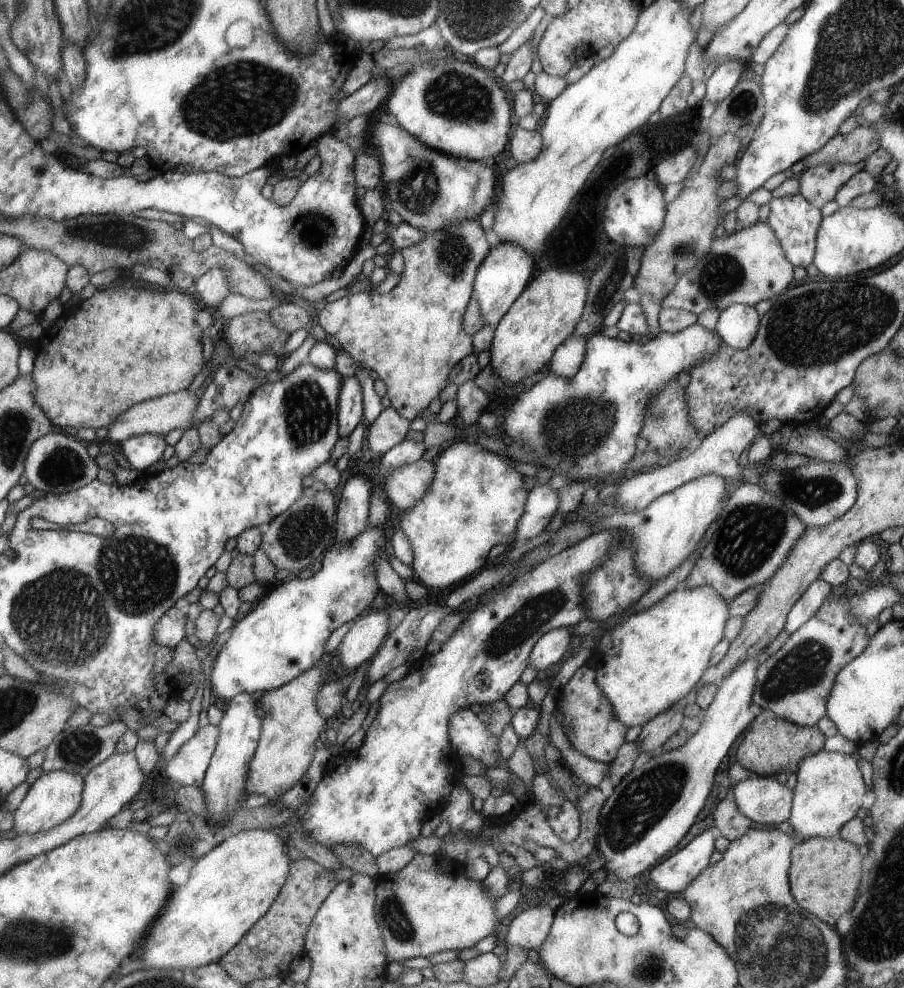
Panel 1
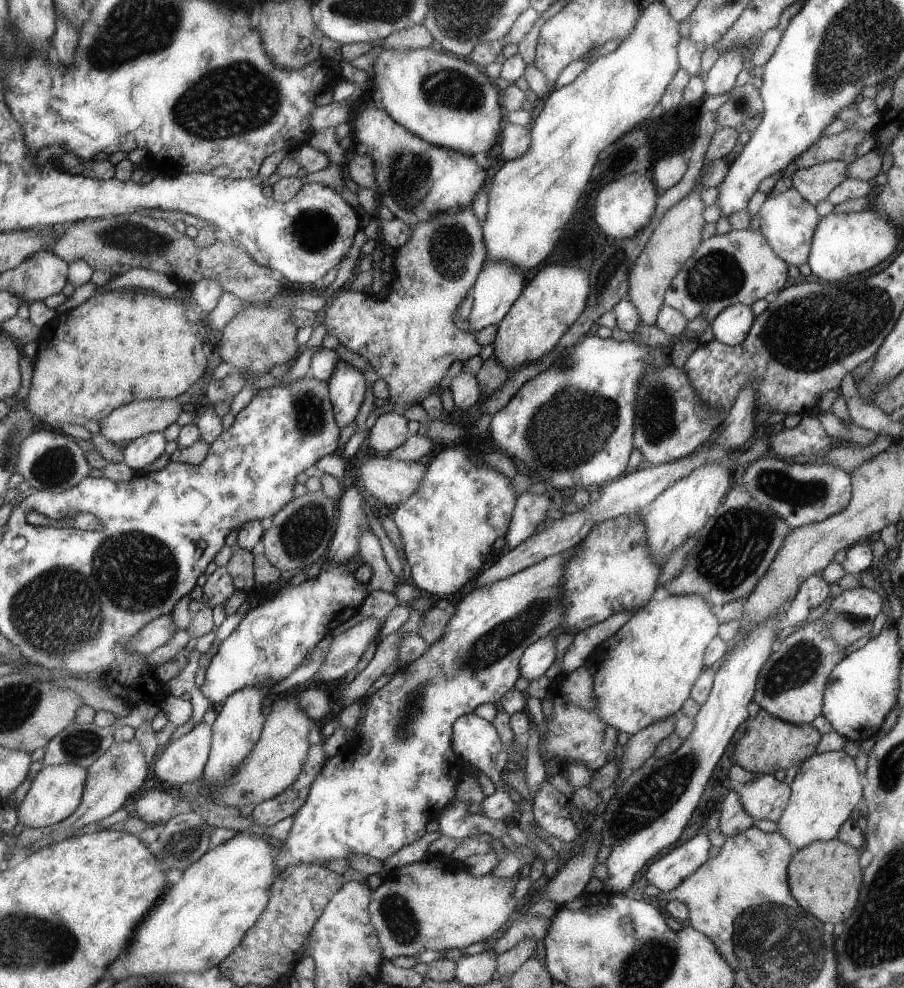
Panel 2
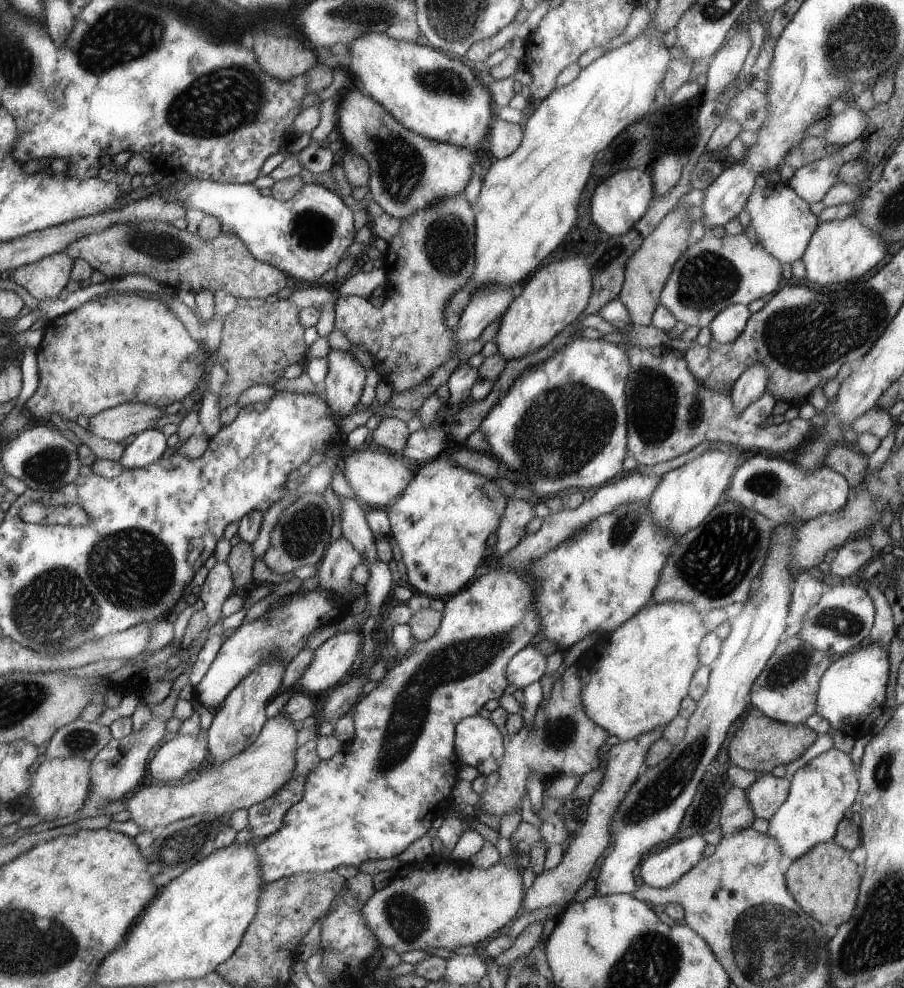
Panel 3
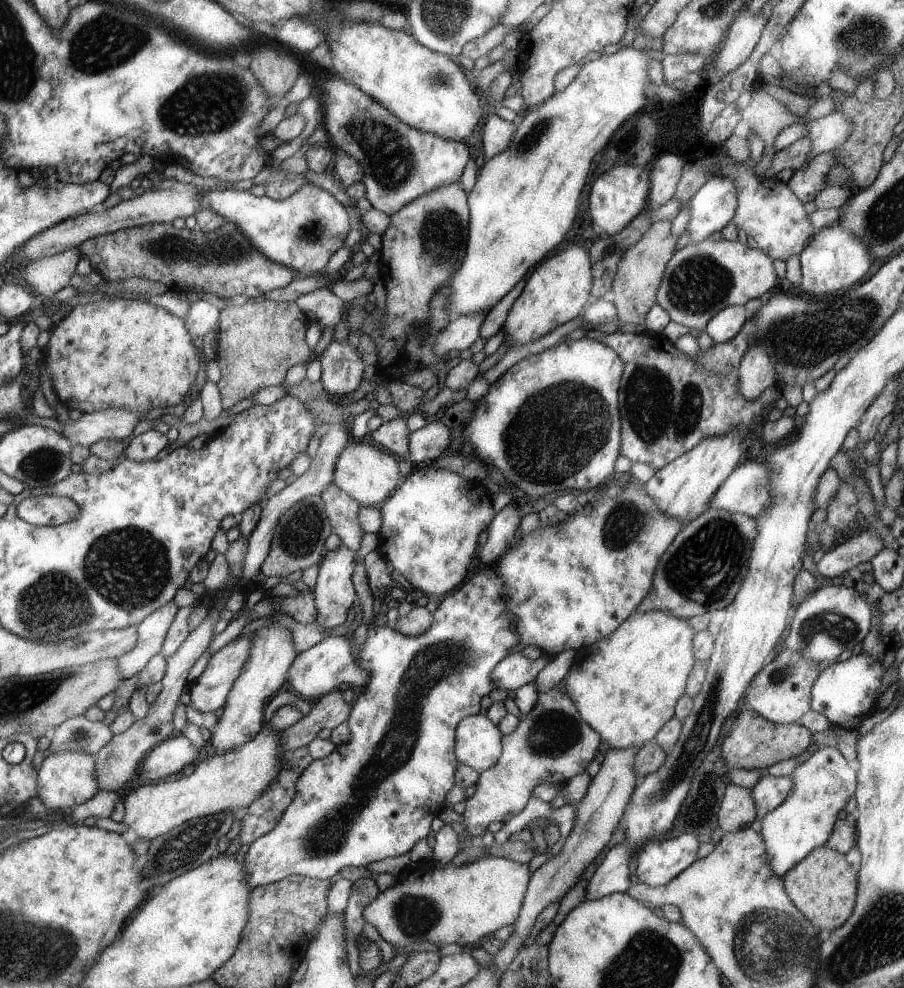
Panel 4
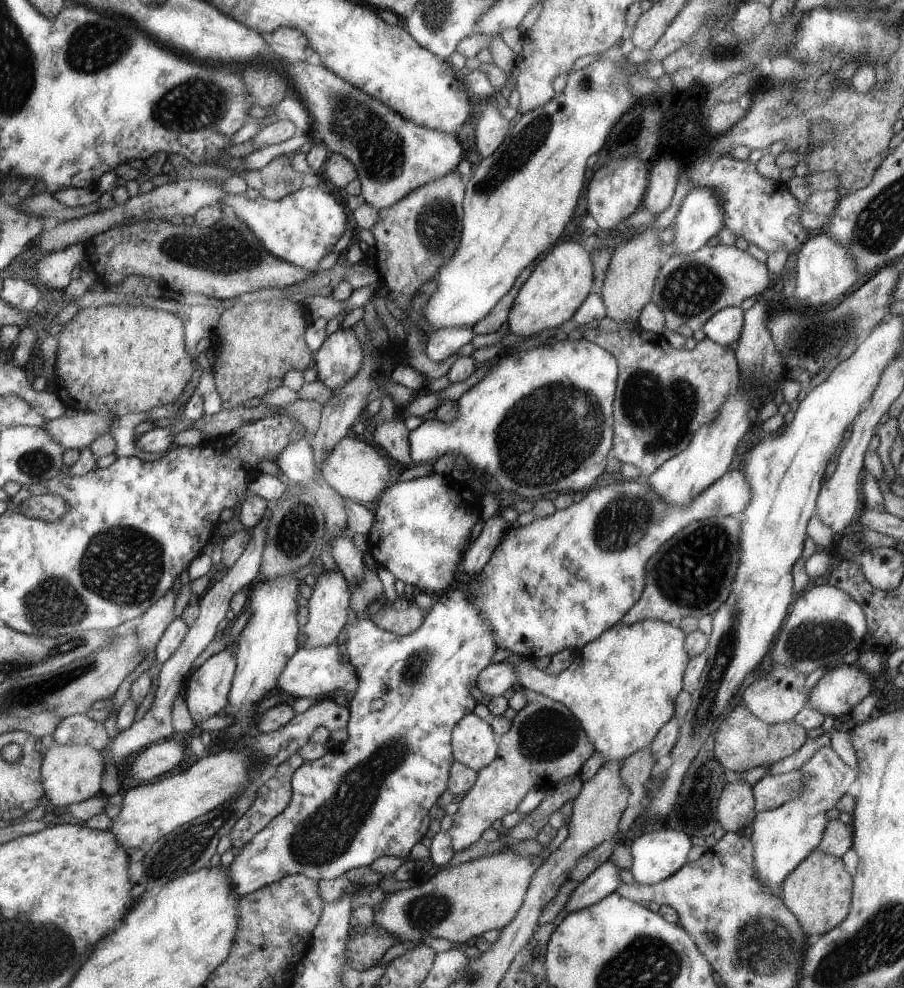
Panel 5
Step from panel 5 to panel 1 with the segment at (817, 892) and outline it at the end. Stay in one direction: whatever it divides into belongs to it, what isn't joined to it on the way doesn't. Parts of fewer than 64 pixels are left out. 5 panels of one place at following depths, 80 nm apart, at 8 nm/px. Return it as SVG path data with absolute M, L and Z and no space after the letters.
M838 835L830 838L810 838L799 841L791 852L791 866L789 871L789 886L792 889L797 904L813 916L818 916L828 926L854 906L856 888L862 878L862 859L865 850L856 847Z

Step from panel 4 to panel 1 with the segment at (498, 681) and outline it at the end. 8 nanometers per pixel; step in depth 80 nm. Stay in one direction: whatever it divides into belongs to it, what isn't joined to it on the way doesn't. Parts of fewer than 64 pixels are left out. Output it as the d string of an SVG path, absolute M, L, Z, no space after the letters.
M572 627L558 628L548 632L534 644L533 652L530 652L530 665L538 672L558 664L562 657L568 655L570 640L572 640Z

